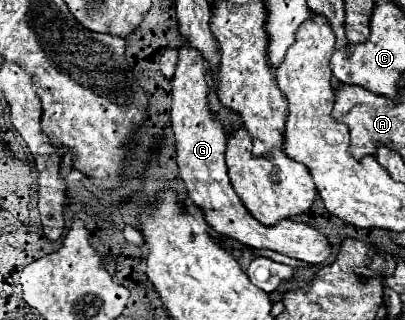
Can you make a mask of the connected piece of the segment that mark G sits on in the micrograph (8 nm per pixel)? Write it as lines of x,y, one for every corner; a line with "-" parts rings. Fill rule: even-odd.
184,42
184,46
178,50
178,66
172,78
170,122
172,132
176,136
176,156
180,168
178,174
186,184
188,196
192,198
196,208
202,210
206,222
222,236
230,236
250,248
268,248
308,264
326,262
332,254
332,248
322,232
294,220
282,220
276,226
262,226
250,216
250,212
244,208
242,200
234,192
224,162
226,134
222,130
222,124
218,124
218,120
208,108
210,86
206,82
206,68
206,60
194,48
190,48
188,42

